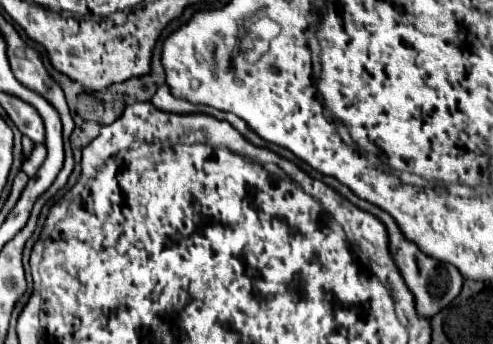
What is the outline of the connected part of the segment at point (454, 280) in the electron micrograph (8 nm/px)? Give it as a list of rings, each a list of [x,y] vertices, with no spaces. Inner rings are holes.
[[[324,176],[322,182],[326,182],[328,186],[332,186],[334,190],[338,190],[342,196],[346,196],[346,198],[348,198],[350,202],[354,202],[358,208],[362,208],[362,210],[366,210],[366,212],[372,212],[374,216],[378,216],[378,218],[386,224],[386,230],[388,230],[388,236],[390,236],[390,252],[392,252],[394,262],[398,264],[398,268],[400,268],[400,272],[402,272],[402,276],[404,276],[408,288],[410,288],[412,294],[416,296],[416,310],[418,310],[418,314],[422,314],[422,316],[426,316],[426,318],[432,318],[436,312],[440,312],[440,308],[448,306],[448,304],[460,294],[462,284],[464,284],[464,278],[462,278],[462,274],[458,272],[456,266],[452,266],[452,264],[448,264],[448,262],[444,264],[444,262],[440,262],[440,260],[436,260],[436,258],[428,258],[414,242],[410,242],[408,238],[404,238],[404,234],[400,232],[398,224],[394,222],[394,218],[392,218],[390,214],[386,214],[382,208],[378,208],[378,206],[374,206],[374,204],[370,204],[370,202],[358,198],[348,186],[340,184],[336,178]]]

